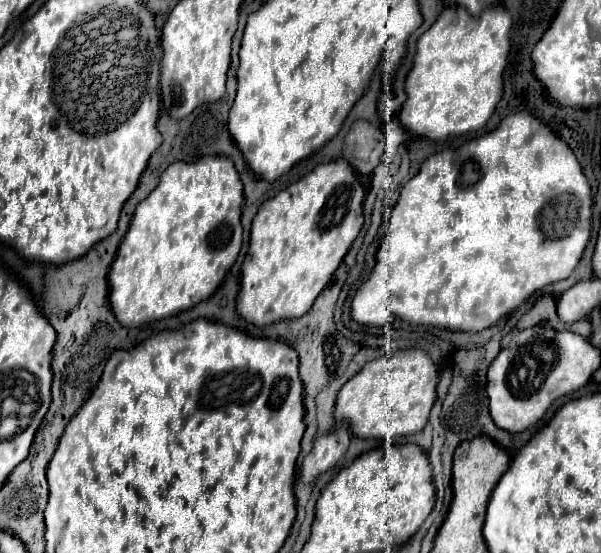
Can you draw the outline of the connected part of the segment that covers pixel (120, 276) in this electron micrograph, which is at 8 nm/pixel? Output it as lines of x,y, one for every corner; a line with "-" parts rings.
206,156
196,162
176,162
164,170
156,190
136,206
130,228
108,274
110,304
120,324
132,328
172,316
196,306
216,292
242,246
242,200
242,180
230,158

